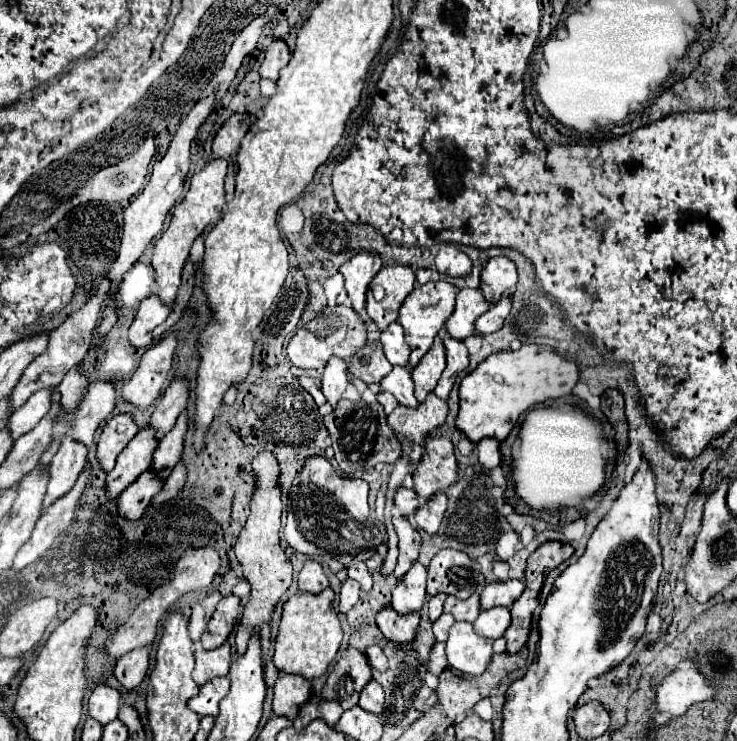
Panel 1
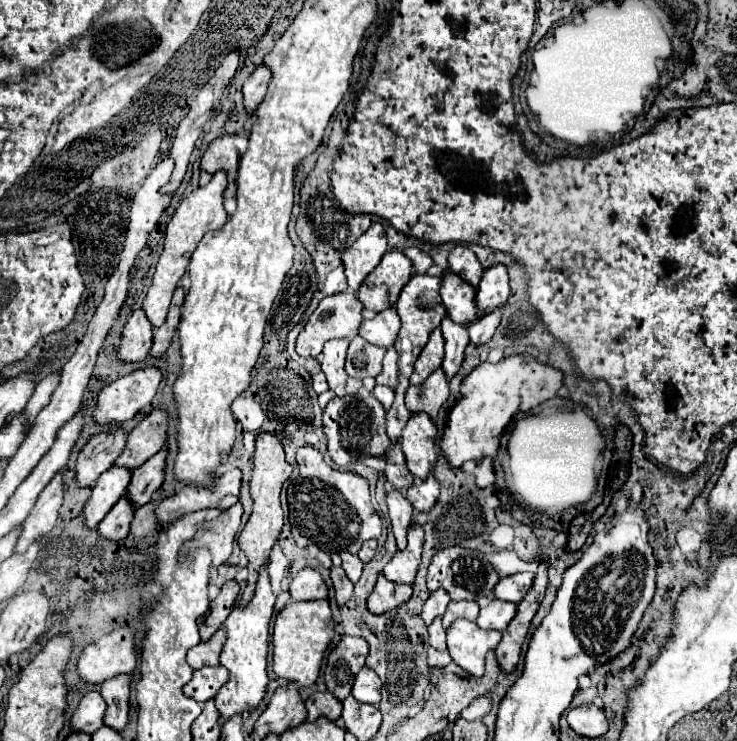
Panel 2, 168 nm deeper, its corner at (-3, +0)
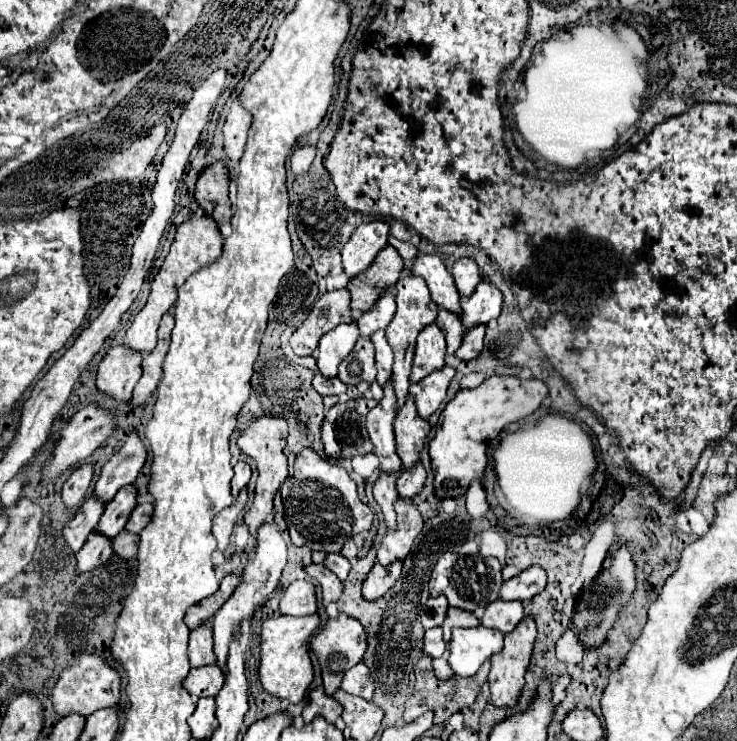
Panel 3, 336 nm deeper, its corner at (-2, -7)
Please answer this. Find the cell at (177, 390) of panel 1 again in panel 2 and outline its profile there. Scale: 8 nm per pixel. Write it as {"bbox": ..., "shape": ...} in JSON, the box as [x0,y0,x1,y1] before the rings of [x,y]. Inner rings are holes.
{"bbox":[113,410,167,470],"shape":[[[153,410],[129,432],[127,444],[113,466],[135,470],[141,464],[145,464],[153,454],[157,454],[163,448],[165,430],[167,430],[167,414],[161,410]]]}

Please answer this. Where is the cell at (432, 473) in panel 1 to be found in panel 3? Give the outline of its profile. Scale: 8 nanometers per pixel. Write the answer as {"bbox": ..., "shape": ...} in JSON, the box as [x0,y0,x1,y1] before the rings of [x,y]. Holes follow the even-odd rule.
{"bbox":[394,397,430,469],"shape":[[[408,397],[402,411],[398,411],[394,421],[394,435],[398,443],[398,455],[406,469],[414,467],[420,461],[420,451],[430,433],[430,423],[420,419],[416,413],[414,401]]]}

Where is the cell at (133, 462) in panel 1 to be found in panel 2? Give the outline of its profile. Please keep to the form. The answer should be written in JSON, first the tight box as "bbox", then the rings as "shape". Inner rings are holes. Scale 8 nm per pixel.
{"bbox":[83,466,131,528],"shape":[[[117,466],[109,468],[99,476],[95,486],[91,488],[91,498],[83,508],[85,528],[95,528],[99,520],[103,520],[103,516],[125,494],[129,480],[131,480],[131,472],[127,468],[117,468]]]}

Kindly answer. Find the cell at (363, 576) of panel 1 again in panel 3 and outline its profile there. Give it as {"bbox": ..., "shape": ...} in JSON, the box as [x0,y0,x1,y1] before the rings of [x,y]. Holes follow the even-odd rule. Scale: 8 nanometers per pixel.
{"bbox":[324,553,352,581],"shape":[[[330,553],[330,555],[326,557],[324,565],[326,565],[332,573],[336,573],[336,577],[338,577],[340,581],[344,581],[344,579],[348,577],[348,571],[350,571],[350,567],[352,567],[350,561],[348,561],[346,557],[338,555],[338,553]]]}

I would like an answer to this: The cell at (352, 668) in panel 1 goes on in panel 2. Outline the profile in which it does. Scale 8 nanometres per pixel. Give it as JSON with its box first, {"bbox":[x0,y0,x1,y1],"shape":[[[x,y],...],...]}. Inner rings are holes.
{"bbox":[325,634,369,700],"shape":[[[343,634],[339,644],[331,650],[325,668],[327,690],[333,692],[339,700],[345,700],[351,694],[355,674],[363,668],[369,644],[363,638]]]}

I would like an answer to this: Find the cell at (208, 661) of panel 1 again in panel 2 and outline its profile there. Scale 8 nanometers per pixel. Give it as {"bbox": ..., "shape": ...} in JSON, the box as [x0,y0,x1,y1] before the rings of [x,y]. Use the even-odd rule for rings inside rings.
{"bbox":[187,628,225,670],"shape":[[[219,628],[219,632],[215,632],[215,636],[211,636],[211,640],[199,642],[195,648],[191,648],[187,652],[187,662],[193,670],[203,668],[203,666],[215,666],[219,664],[219,654],[225,642],[225,628]]]}

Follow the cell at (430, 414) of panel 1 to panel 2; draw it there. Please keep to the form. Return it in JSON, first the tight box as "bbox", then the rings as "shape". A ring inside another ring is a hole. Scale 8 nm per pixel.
{"bbox":[405,368,449,420],"shape":[[[437,368],[423,384],[407,388],[405,404],[409,412],[425,412],[431,416],[431,420],[435,420],[439,408],[447,398],[449,398],[447,376],[443,368]]]}

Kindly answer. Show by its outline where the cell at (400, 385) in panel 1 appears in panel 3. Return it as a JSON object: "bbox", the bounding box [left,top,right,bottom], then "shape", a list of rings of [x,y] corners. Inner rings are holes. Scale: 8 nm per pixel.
{"bbox":[372,331,394,387],"shape":[[[376,331],[372,337],[374,341],[374,347],[376,347],[376,369],[378,369],[378,377],[376,377],[376,383],[380,387],[384,387],[390,377],[392,377],[392,363],[394,363],[394,355],[392,355],[392,349],[386,341],[386,335],[384,331]]]}

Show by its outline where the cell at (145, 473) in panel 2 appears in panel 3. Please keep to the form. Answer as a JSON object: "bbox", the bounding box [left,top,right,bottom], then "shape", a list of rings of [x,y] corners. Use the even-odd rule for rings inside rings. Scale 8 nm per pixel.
{"bbox":[96,485,138,539],"shape":[[[134,485],[122,487],[122,491],[118,491],[114,495],[114,499],[106,505],[106,511],[104,511],[96,531],[114,539],[120,531],[124,531],[136,505],[138,505],[138,489]]]}

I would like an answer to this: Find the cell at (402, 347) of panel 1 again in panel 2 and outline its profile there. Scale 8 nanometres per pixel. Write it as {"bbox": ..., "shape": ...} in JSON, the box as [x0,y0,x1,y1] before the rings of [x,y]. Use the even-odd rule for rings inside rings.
{"bbox":[359,308,401,348],"shape":[[[387,308],[383,312],[377,312],[375,318],[363,320],[359,326],[359,336],[371,344],[389,348],[395,344],[399,328],[401,328],[401,322],[395,308]]]}

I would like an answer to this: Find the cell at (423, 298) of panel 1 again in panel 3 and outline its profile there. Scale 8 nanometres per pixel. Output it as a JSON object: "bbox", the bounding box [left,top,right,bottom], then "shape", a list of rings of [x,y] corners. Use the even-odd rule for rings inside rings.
{"bbox":[386,277,440,407],"shape":[[[402,277],[396,285],[396,315],[390,323],[390,327],[386,329],[386,339],[394,351],[394,373],[392,373],[392,385],[394,385],[394,393],[398,399],[398,407],[402,407],[402,403],[406,403],[408,397],[408,387],[410,387],[410,365],[414,359],[414,349],[416,349],[416,337],[418,333],[428,327],[430,323],[436,321],[440,307],[430,299],[430,291],[426,287],[426,281],[422,277]]]}

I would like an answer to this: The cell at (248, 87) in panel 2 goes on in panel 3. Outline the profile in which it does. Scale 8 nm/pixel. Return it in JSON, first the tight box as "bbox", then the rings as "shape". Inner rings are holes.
{"bbox":[224,97,252,161],"shape":[[[236,97],[232,101],[232,109],[230,109],[230,113],[226,117],[226,125],[224,125],[224,149],[232,161],[238,161],[242,157],[250,121],[252,121],[250,111],[244,109],[240,99]]]}

